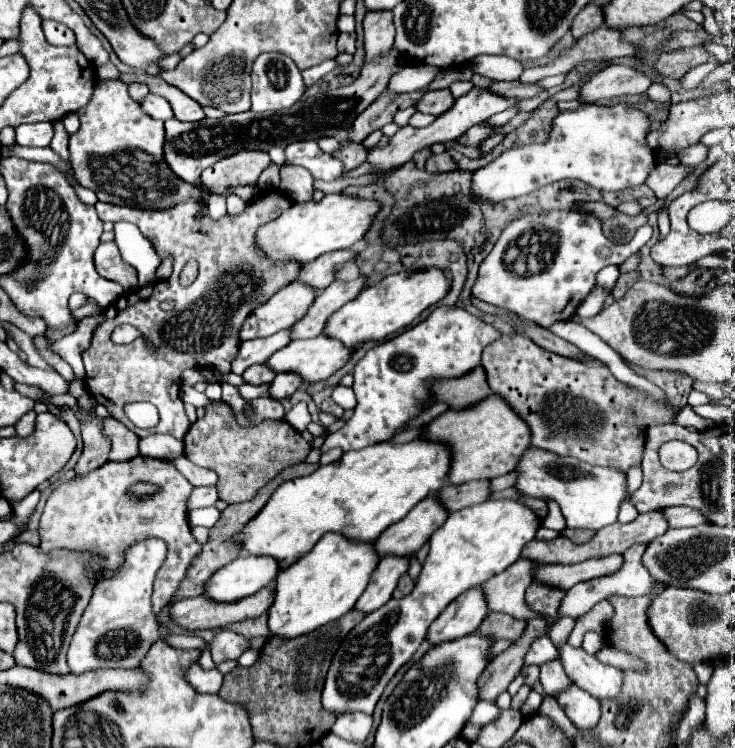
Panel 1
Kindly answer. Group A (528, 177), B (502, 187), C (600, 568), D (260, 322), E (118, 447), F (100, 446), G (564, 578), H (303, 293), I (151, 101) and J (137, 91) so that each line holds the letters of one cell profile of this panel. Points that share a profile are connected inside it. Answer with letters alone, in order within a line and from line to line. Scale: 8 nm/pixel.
A B
C G
D H
E
F
I
J

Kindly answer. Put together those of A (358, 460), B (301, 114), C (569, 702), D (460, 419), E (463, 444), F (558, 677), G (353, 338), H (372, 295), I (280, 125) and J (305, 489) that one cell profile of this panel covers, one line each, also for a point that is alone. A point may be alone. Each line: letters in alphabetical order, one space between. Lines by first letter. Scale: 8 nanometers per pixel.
A J
B I
C
D E
F
G H

